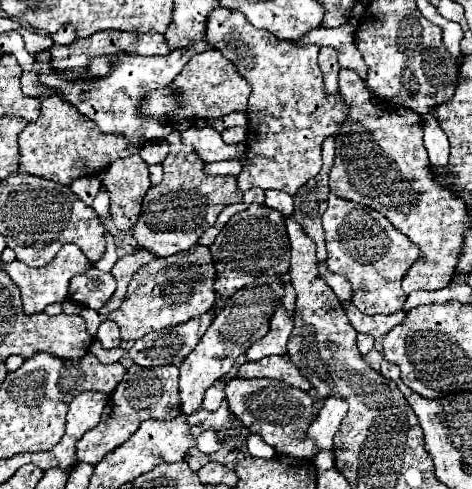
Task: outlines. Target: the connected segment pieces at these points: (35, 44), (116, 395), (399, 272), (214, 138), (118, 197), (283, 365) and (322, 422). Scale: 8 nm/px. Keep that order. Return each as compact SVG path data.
M17 26L17 30L23 34L23 38L25 38L25 48L27 48L31 54L37 54L37 52L49 50L49 48L51 48L51 44L53 44L51 36L37 34L37 32L25 30L25 28L21 28L21 26Z
M133 364L121 384L113 390L105 412L101 416L101 422L83 434L83 438L77 442L77 462L85 462L85 464L99 464L107 452L111 452L113 448L121 446L125 440L129 440L129 436L139 428L141 422L145 420L173 420L181 414L181 404L179 404L179 368L169 364L169 366L161 366L161 368L143 368Z
M335 194L329 196L327 204L329 206L323 214L323 230L329 254L327 268L345 276L353 284L353 304L363 314L393 314L401 310L407 298L401 288L401 280L405 278L405 272L409 272L409 268L421 258L421 250L373 208L337 198Z
M187 128L181 132L181 142L187 146L193 146L197 154L205 162L219 162L219 160L229 160L235 158L237 154L245 152L245 144L225 144L221 140L221 134L215 132L213 128Z
M135 154L115 160L103 178L103 186L111 194L109 214L113 224L123 232L131 230L139 218L143 196L151 186L147 168L149 166Z
M267 356L261 362L245 362L239 366L239 378L277 378L299 390L311 390L309 380L299 372L299 368L289 360L289 356Z
M329 396L317 416L317 420L309 426L309 436L317 442L321 450L333 448L333 436L339 430L341 420L347 414L347 400L343 396Z

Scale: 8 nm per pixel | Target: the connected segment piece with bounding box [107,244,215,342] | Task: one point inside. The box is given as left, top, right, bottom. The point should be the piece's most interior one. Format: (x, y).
(169, 291)

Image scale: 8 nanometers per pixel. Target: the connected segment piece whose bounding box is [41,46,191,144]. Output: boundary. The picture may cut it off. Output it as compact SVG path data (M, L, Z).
M179 48L167 56L123 56L111 68L109 76L103 78L85 78L77 82L69 82L63 76L57 76L51 68L41 68L41 84L45 88L53 88L55 94L75 106L83 116L96 122L105 134L121 134L129 140L149 142L151 140L151 118L141 116L143 98L159 88L171 84L171 80L181 72L181 68L189 62L191 48Z

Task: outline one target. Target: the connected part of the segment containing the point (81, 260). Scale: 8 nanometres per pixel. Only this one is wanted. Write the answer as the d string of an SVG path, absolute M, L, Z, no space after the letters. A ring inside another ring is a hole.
M63 244L63 248L57 252L57 256L43 268L31 268L27 264L21 264L19 260L3 264L3 268L7 270L7 274L11 276L11 280L19 286L21 290L21 298L23 298L23 310L25 312L41 312L45 310L45 306L53 304L53 302L61 302L67 296L67 286L69 280L77 274L83 274L89 268L89 260L83 256L83 252L75 246L75 244Z

